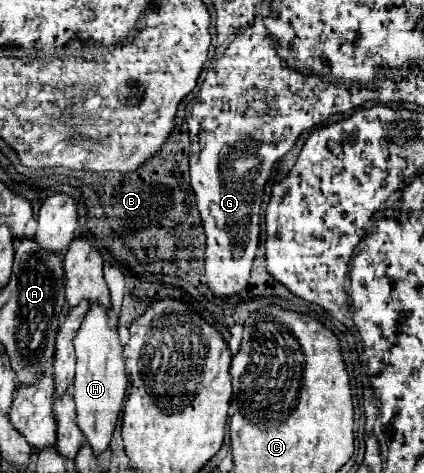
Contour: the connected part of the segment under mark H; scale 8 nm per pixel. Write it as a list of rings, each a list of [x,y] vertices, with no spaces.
[[[98,304],[90,306],[84,322],[74,338],[76,346],[76,376],[74,376],[74,402],[76,402],[76,422],[88,440],[94,454],[102,454],[112,440],[118,416],[122,412],[128,376],[122,358],[122,344],[118,340],[118,330],[110,326],[110,316]]]

